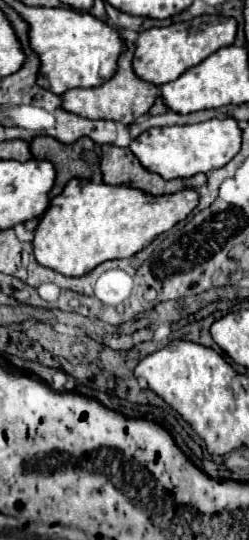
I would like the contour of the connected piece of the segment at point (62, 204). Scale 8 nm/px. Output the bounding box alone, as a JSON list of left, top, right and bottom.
[31,178,199,276]

